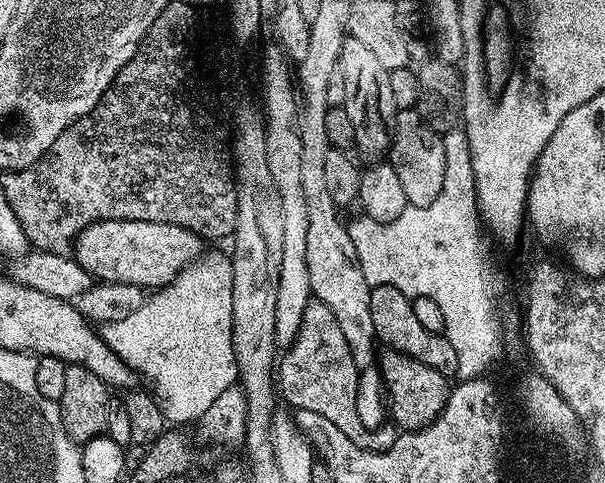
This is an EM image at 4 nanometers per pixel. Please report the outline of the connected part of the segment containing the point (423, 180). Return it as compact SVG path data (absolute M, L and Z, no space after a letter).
M412 108L396 113L389 161L405 187L408 206L425 208L441 196L441 184L445 184L445 144L442 137L430 130L425 120L421 120L418 110Z

